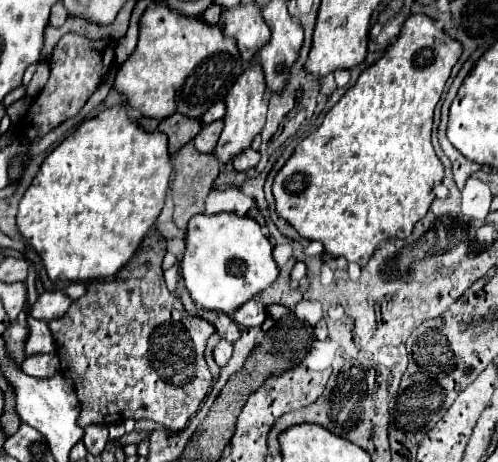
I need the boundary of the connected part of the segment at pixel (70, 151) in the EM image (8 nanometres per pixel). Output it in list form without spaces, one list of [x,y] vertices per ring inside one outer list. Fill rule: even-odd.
[[[120,107],[104,109],[100,115],[84,121],[44,159],[38,175],[20,201],[16,225],[24,241],[40,257],[50,281],[112,277],[130,261],[156,223],[168,195],[170,177],[168,137],[158,131],[146,133]]]

